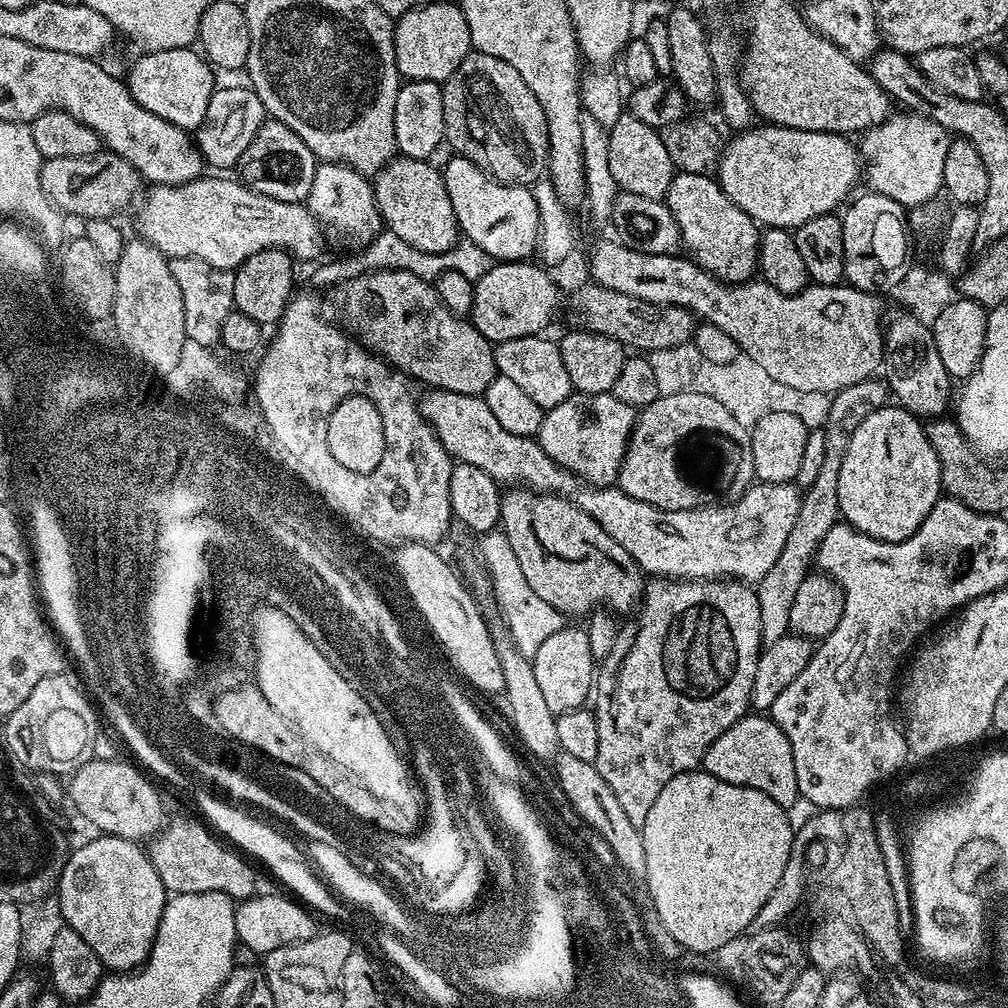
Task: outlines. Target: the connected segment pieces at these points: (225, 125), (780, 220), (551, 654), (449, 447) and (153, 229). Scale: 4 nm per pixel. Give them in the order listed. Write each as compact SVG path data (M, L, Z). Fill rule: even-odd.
M250 86L243 87L217 87L210 98L210 106L206 106L206 116L194 129L196 148L209 169L235 169L242 154L246 154L246 146L250 146L254 134L258 134L258 130L265 122L266 113L258 94Z
M778 124L760 127L764 128L737 131L736 137L723 145L720 163L714 169L726 198L757 225L795 230L810 218L835 213L857 191L856 183L862 180L862 157L847 135L781 128Z
M566 626L558 630L558 634L550 634L550 638L538 646L538 654L531 657L531 661L534 678L538 678L546 706L550 706L553 714L569 712L589 703L594 692L594 661L590 652L590 638L583 627Z
M441 388L425 392L428 393L418 400L420 413L436 432L444 449L452 455L453 461L478 466L478 470L486 470L490 478L504 486L519 486L530 492L565 498L573 495L571 492L578 487L575 474L558 466L558 462L554 462L554 458L542 450L539 439L510 434L510 430L505 430L498 418L494 418L490 406L486 406L483 396L454 394Z
M201 174L198 179L185 184L158 184L147 189L136 224L140 227L139 239L152 244L161 254L172 260L198 258L215 268L235 270L246 258L262 250L282 248L297 261L321 259L326 233L320 221L303 203L282 202L266 194L250 190L239 179L227 180L224 174Z

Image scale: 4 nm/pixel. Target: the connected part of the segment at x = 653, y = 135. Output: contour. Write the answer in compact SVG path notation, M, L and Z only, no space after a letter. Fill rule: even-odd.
M631 114L622 115L609 131L608 153L610 154L610 174L614 174L614 182L620 192L638 194L642 198L651 200L664 200L667 197L674 169L670 162L670 154L666 154L664 137L657 129L646 126L646 122L642 122Z

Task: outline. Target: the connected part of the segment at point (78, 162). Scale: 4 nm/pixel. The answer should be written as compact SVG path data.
M101 150L86 158L45 160L40 178L42 190L55 208L69 217L80 216L84 220L115 217L115 212L122 211L136 195L141 195L142 178L136 173L134 166L130 166L126 158L118 158L118 154L107 150Z

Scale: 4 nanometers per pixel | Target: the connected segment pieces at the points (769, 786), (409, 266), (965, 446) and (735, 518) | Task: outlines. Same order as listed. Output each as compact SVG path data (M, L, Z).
M764 714L746 715L734 722L730 730L722 730L722 734L710 742L702 768L722 782L762 790L762 794L774 798L774 802L786 810L791 809L795 800L801 799L798 774L794 772L794 750L786 734L782 734L780 727Z
M384 230L381 231L380 235L375 236L371 243L367 244L360 251L352 254L349 260L336 260L333 264L321 263L316 273L313 274L312 280L317 284L315 287L317 289L324 288L327 284L339 285L345 280L353 280L356 276L363 276L366 272L381 272L382 270L404 270L410 274L414 274L418 278L432 282L435 281L436 277L440 275L441 272L453 268L458 270L458 274L466 274L466 278L473 282L480 279L482 274L486 274L490 267L490 257L484 253L478 246L467 242L461 242L456 245L455 248L450 252L444 252L440 256L438 254L430 254L429 252L423 252L422 250L414 250L414 246L410 246L410 242L402 242L402 238L398 238L398 234Z
M936 418L927 425L928 441L934 446L934 454L940 463L940 487L951 499L970 506L975 512L1001 515L1002 509L992 504L992 484L1000 480L1000 476L991 468L989 461L980 456L962 434L960 425L952 418Z
M753 483L752 487L738 500L731 504L721 504L714 508L695 508L694 510L678 510L667 512L658 510L646 502L638 502L638 498L630 498L618 486L606 488L593 488L580 486L574 495L574 503L590 518L594 518L634 558L641 572L652 578L667 578L669 580L723 580L731 578L741 582L759 582L778 562L778 556L782 554L786 546L786 538L790 538L790 532L794 530L794 524L800 510L802 492L795 483L790 484L766 484Z

